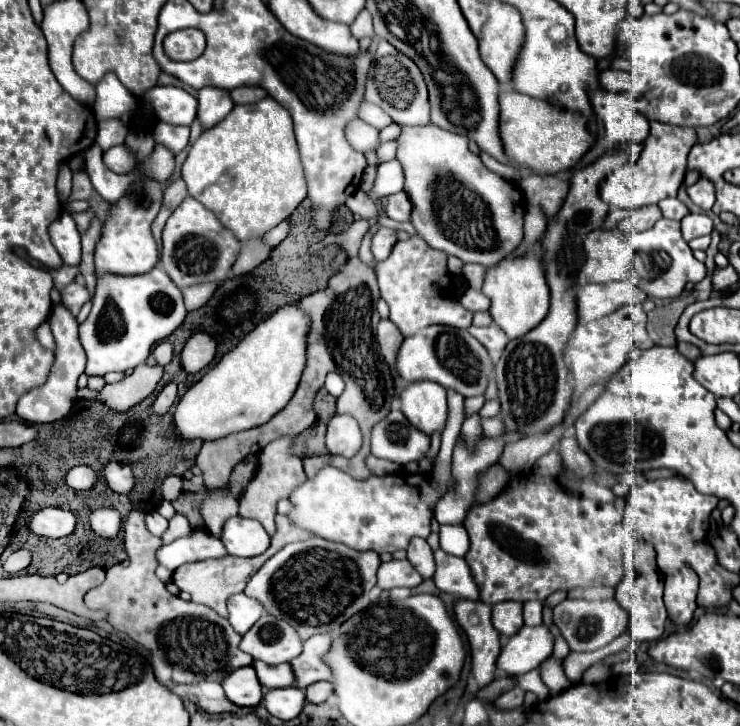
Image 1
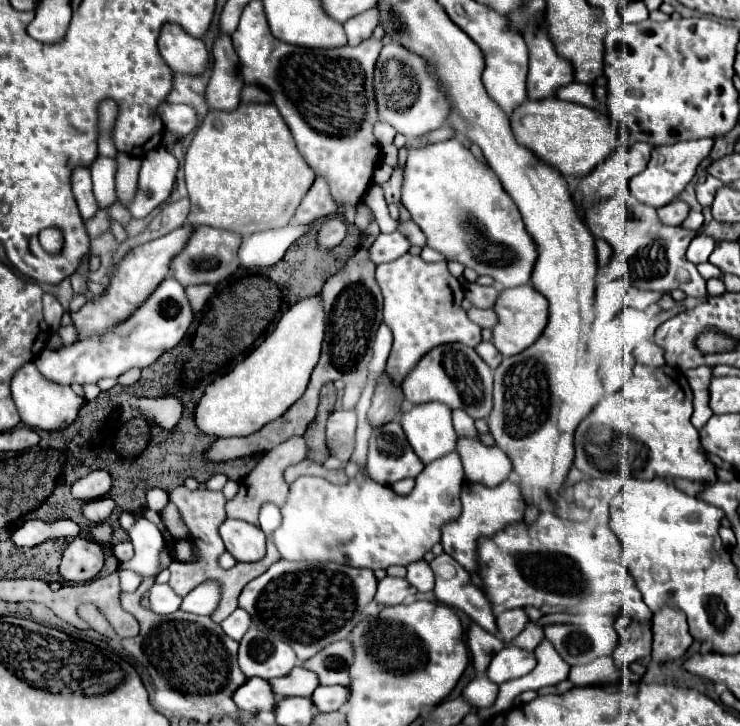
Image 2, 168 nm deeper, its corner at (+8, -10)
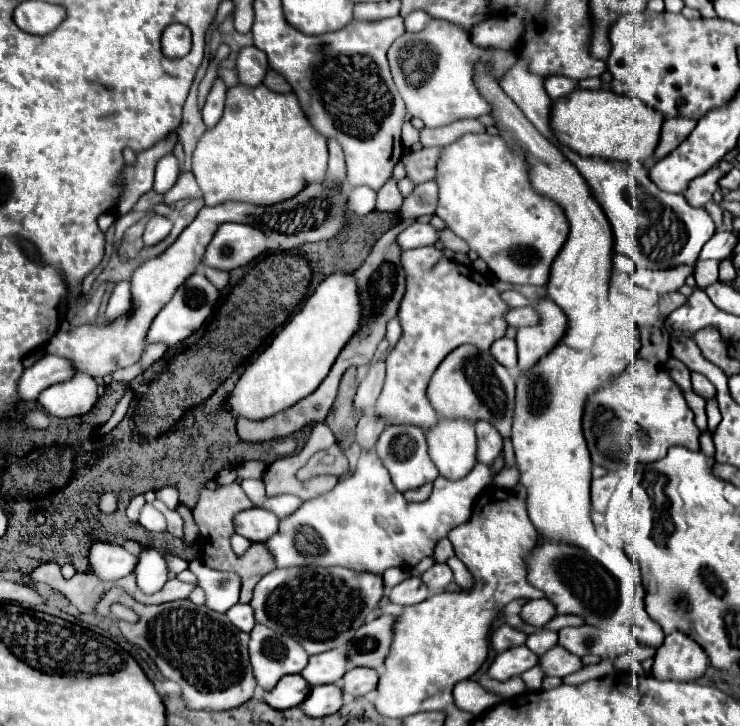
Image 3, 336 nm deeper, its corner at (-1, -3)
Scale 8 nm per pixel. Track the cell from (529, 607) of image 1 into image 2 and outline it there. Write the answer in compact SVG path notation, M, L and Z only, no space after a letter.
M528 623L526 629L512 643L524 651L534 651L542 639L544 639L544 631L534 623Z

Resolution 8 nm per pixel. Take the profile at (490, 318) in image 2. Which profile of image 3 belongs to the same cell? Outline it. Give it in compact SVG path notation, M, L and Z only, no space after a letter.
M511 308L507 314L505 314L505 320L507 324L515 326L515 328L521 328L521 326L531 326L531 324L537 324L537 314L533 308Z

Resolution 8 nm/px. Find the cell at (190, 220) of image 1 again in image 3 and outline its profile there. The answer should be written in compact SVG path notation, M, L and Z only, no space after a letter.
M221 224L213 240L207 246L207 252L201 260L203 266L215 270L233 270L249 264L265 250L265 234L247 224Z

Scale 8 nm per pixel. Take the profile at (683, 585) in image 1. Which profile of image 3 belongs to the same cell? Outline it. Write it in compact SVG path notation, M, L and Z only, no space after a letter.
M673 632L671 636L665 636L663 644L657 648L653 676L657 680L691 682L705 674L707 664L707 654L695 644L695 640L685 632Z

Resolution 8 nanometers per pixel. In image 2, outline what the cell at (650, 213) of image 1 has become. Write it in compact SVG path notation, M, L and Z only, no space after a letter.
M676 199L676 201L668 203L666 207L658 209L660 219L664 223L670 223L670 225L680 225L688 217L688 213L690 213L690 205L686 201L680 201L680 199Z

